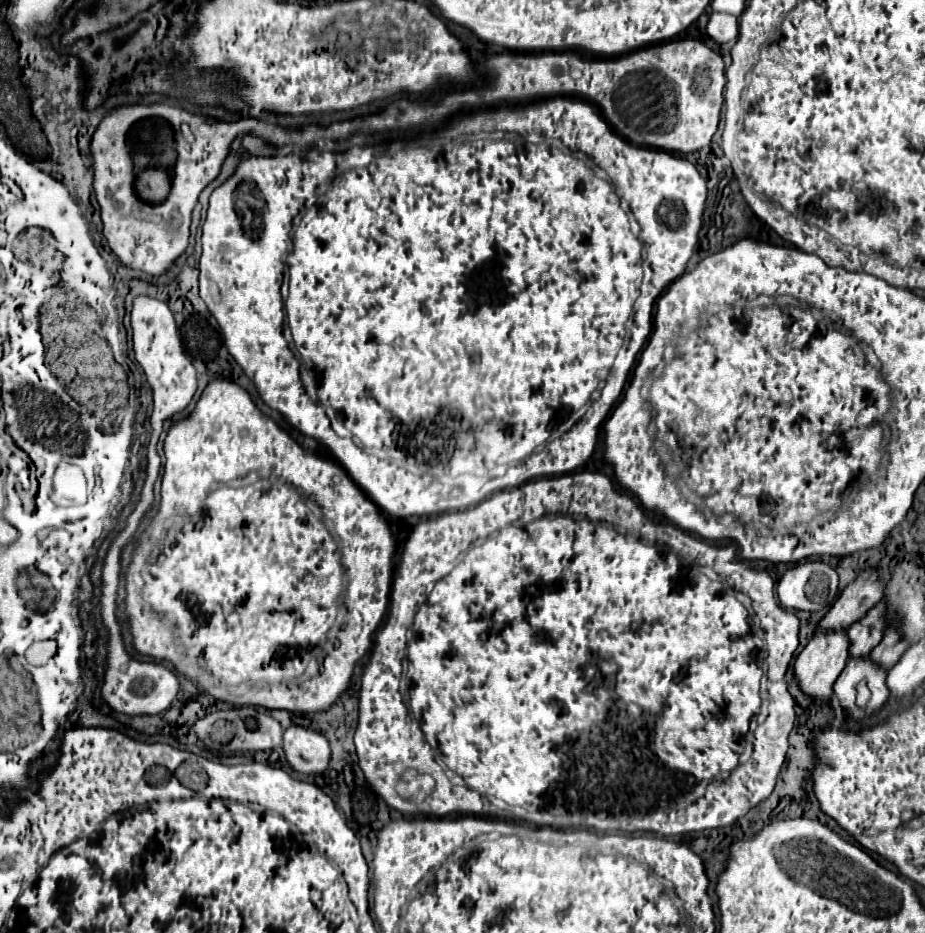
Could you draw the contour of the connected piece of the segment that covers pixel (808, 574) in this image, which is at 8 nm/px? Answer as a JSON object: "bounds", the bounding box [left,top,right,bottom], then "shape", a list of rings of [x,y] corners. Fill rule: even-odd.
{"bounds":[777,561,837,611],"shape":[[[821,561],[801,563],[781,577],[777,595],[789,611],[821,611],[837,599],[837,573]]]}

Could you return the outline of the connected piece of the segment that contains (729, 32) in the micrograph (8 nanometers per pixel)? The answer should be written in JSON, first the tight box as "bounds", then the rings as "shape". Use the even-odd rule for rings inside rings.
{"bounds":[707,13,739,45],"shape":[[[713,13],[707,23],[707,35],[717,45],[737,39],[737,31],[739,31],[737,17],[727,15],[727,13]]]}

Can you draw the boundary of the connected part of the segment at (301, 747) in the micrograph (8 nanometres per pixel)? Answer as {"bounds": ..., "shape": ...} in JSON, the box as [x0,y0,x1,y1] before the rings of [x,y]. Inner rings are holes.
{"bounds":[283,727,329,775],"shape":[[[289,727],[283,735],[283,751],[293,771],[315,775],[323,773],[329,765],[329,743],[327,739],[305,727]]]}

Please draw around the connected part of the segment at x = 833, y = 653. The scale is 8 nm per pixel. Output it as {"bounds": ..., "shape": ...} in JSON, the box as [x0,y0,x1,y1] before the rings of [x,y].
{"bounds":[793,631,849,703],"shape":[[[837,631],[837,633],[823,633],[823,635],[815,635],[809,645],[799,653],[795,665],[793,665],[793,677],[799,685],[799,689],[813,699],[813,703],[827,703],[833,695],[833,683],[839,677],[839,673],[845,667],[847,661],[847,647],[849,647],[849,639],[845,631]]]}

